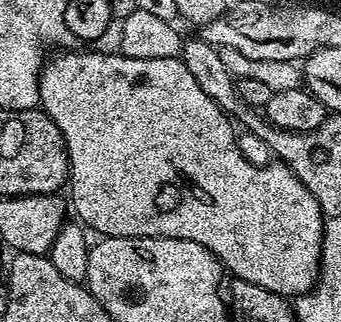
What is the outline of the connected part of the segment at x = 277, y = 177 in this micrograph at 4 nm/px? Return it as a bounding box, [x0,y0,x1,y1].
[38,48,324,299]

